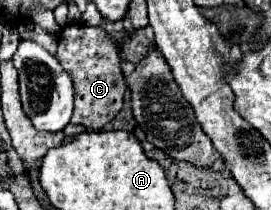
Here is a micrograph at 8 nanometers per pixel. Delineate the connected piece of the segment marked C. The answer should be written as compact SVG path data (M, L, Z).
M68 24L58 36L56 58L74 82L72 124L82 124L86 130L100 130L120 112L122 98L126 92L116 44L108 40L108 32L104 32L102 28L92 28L86 24Z

